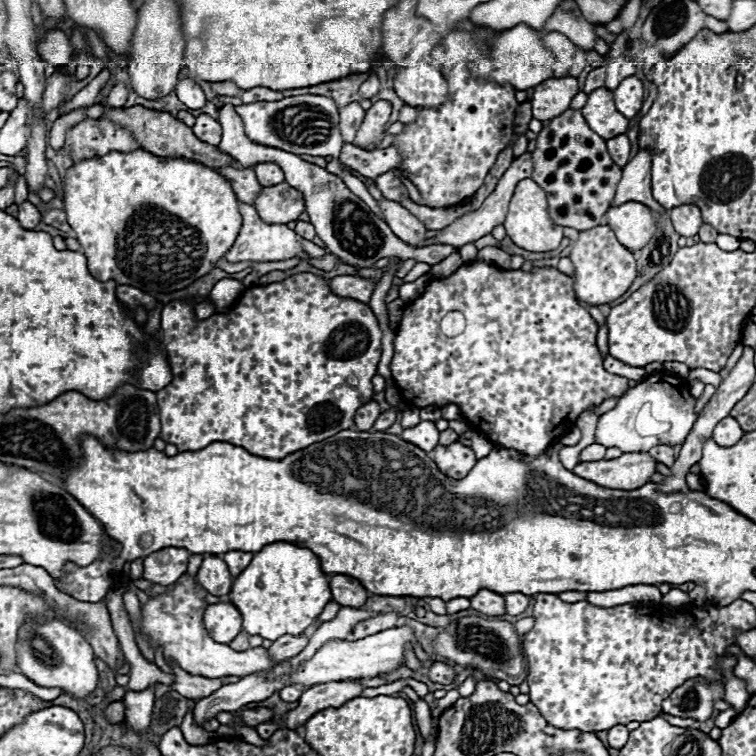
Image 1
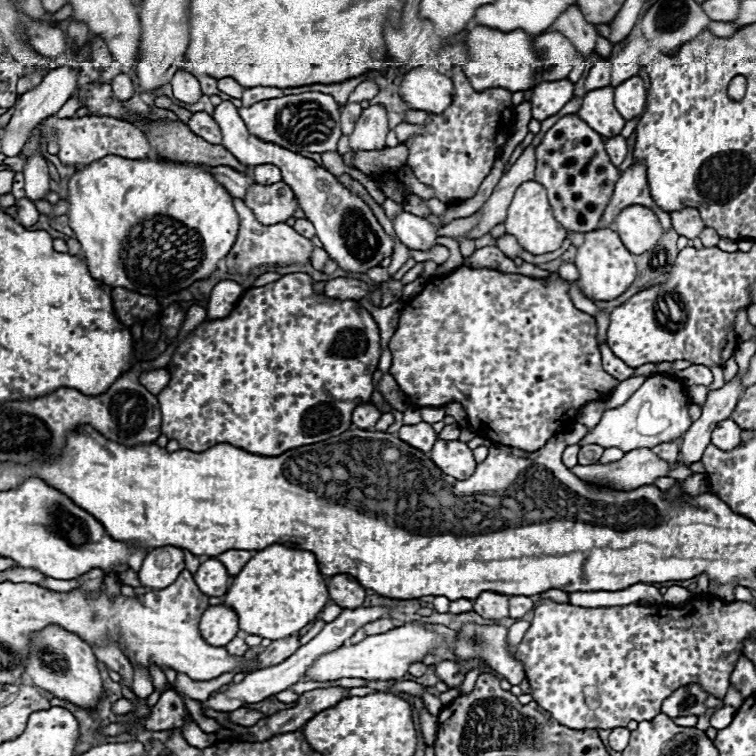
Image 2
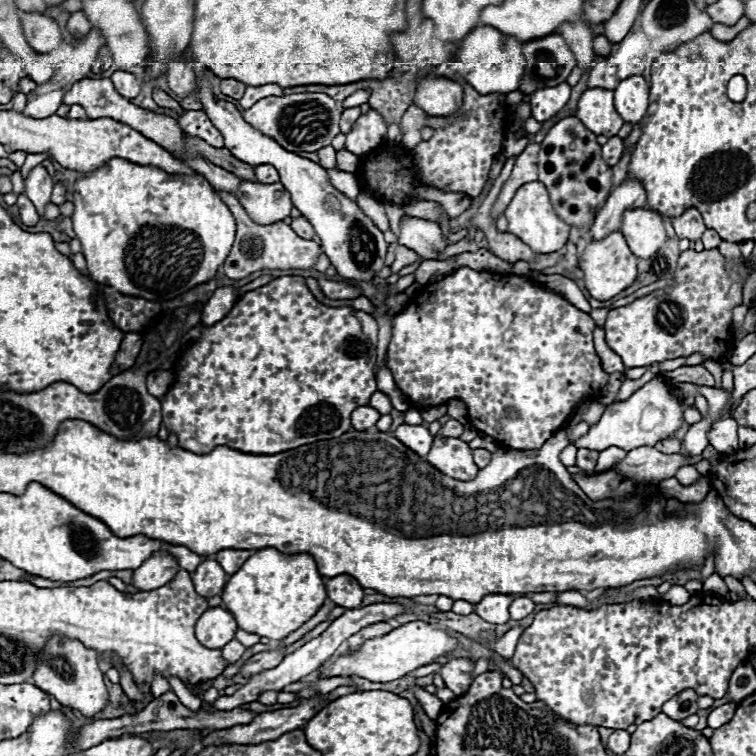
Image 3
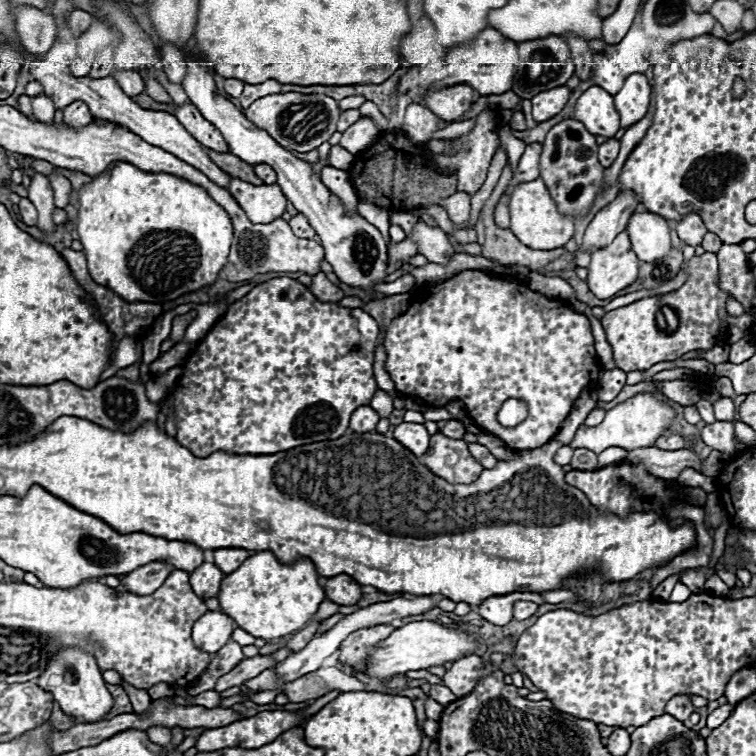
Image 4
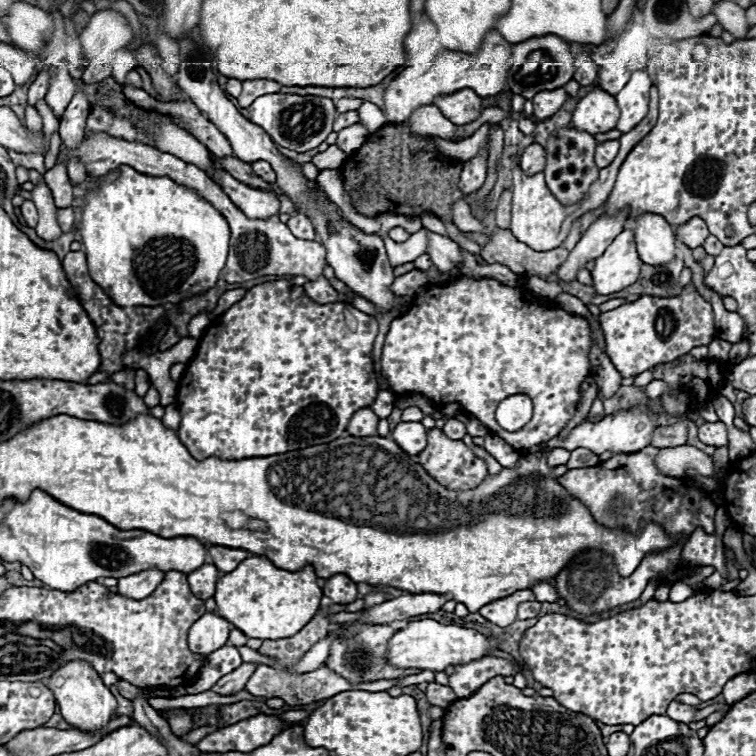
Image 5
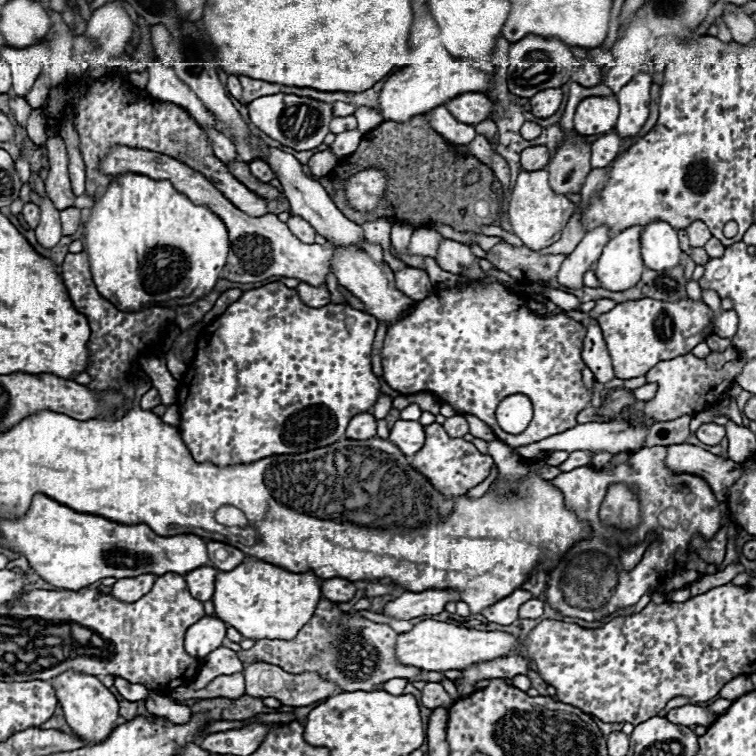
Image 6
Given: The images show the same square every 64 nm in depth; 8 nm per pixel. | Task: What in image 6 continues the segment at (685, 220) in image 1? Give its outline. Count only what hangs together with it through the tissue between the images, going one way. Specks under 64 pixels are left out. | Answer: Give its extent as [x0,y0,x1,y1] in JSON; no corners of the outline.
[686,220,712,248]

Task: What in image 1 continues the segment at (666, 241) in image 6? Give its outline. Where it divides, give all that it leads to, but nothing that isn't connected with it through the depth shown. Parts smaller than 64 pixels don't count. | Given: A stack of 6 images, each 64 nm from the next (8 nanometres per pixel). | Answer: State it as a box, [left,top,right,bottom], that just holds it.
[604,202,656,250]

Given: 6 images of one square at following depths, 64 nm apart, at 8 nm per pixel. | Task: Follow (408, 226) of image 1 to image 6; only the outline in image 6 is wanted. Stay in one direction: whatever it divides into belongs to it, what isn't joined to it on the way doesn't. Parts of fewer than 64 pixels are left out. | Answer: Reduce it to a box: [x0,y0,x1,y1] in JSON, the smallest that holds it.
[436,240,478,274]

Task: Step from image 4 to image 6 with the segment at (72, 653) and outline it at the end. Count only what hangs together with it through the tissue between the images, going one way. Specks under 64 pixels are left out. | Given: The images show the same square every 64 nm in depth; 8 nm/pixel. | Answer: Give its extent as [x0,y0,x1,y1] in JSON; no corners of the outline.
[50,670,118,744]

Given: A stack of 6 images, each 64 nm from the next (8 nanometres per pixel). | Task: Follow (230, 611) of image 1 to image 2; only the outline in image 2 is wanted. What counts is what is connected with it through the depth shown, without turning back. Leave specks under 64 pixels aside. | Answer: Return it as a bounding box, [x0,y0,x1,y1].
[200,604,238,646]

